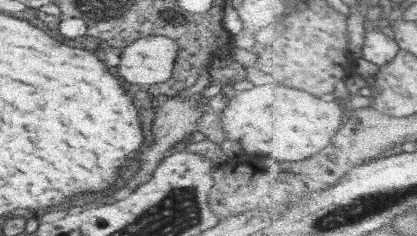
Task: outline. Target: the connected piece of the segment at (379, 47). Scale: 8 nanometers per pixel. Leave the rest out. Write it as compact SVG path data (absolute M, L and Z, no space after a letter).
M377 28L366 32L366 36L362 47L362 57L366 61L370 61L378 67L384 67L394 61L401 48L390 32Z

